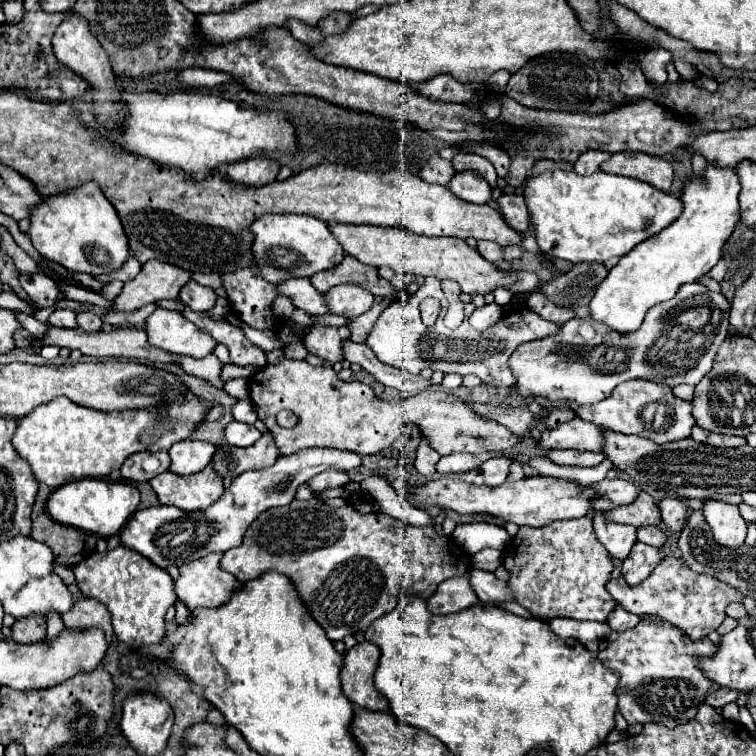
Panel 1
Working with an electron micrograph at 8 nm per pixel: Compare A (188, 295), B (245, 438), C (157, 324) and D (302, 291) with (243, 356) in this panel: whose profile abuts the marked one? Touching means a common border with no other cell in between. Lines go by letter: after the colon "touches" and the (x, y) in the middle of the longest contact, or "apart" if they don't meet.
A: touches (197, 310)
B: apart
C: touches (198, 326)
D: apart

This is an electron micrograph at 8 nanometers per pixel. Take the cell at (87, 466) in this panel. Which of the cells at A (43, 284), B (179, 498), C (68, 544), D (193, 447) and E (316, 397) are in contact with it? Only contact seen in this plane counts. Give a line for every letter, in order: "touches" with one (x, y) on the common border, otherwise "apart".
A: apart
B: apart
C: touches (46, 485)
D: touches (178, 442)
E: apart

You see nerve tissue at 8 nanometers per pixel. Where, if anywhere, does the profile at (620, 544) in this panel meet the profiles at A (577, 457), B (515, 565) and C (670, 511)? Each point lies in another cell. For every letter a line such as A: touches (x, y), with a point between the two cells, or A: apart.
A: apart
B: touches (600, 543)
C: apart

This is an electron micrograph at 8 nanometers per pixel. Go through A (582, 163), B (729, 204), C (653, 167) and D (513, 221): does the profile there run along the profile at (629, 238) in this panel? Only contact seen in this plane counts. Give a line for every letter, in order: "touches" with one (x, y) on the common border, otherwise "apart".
A: touches (585, 175)
B: touches (659, 230)
C: touches (635, 179)
D: touches (526, 205)

